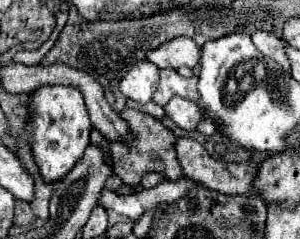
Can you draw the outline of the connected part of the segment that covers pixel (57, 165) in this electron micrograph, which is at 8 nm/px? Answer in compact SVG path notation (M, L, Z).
M47 85L35 91L31 97L31 123L33 123L33 155L39 165L41 175L47 181L57 181L65 177L75 163L83 157L85 147L89 145L91 119L83 95L75 87L65 85Z

